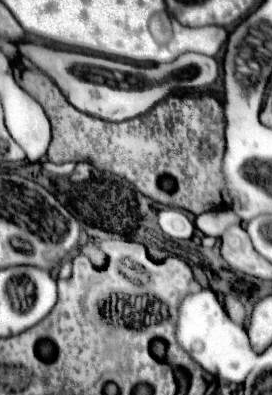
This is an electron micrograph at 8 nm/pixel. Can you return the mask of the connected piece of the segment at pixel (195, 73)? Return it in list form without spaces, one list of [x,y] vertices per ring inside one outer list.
[[[24,42],[18,46],[20,54],[30,58],[40,70],[44,70],[56,86],[62,90],[66,100],[84,114],[108,120],[124,122],[146,114],[156,102],[166,98],[172,90],[180,88],[206,88],[214,84],[221,75],[221,67],[213,57],[202,54],[182,54],[170,64],[158,66],[138,66],[122,60],[112,60],[104,56],[92,56],[70,50],[54,50],[42,44]]]

